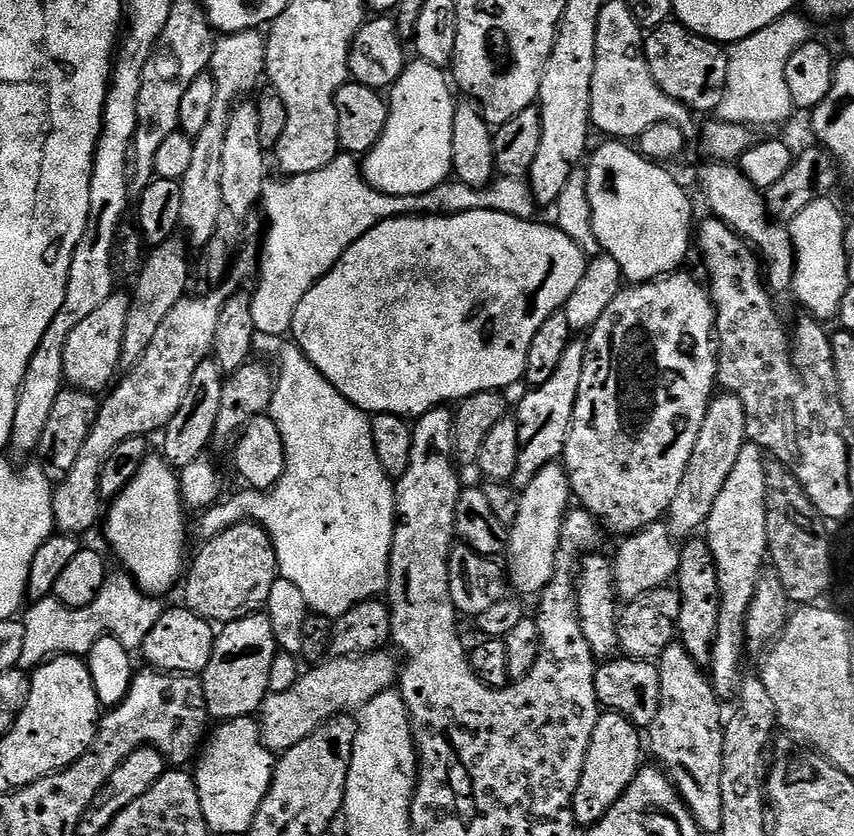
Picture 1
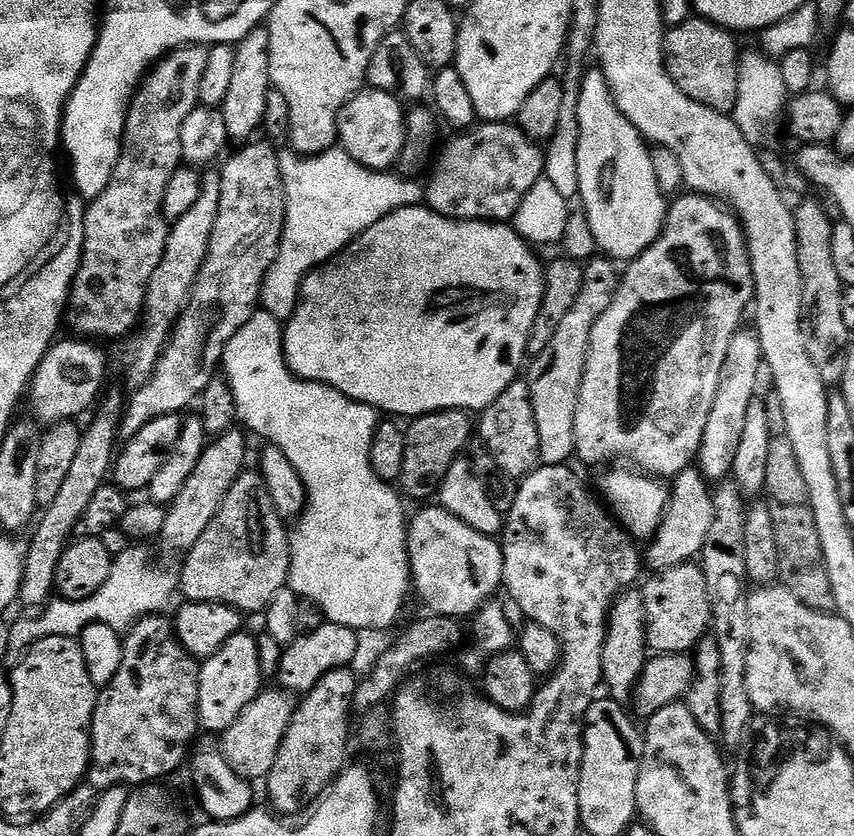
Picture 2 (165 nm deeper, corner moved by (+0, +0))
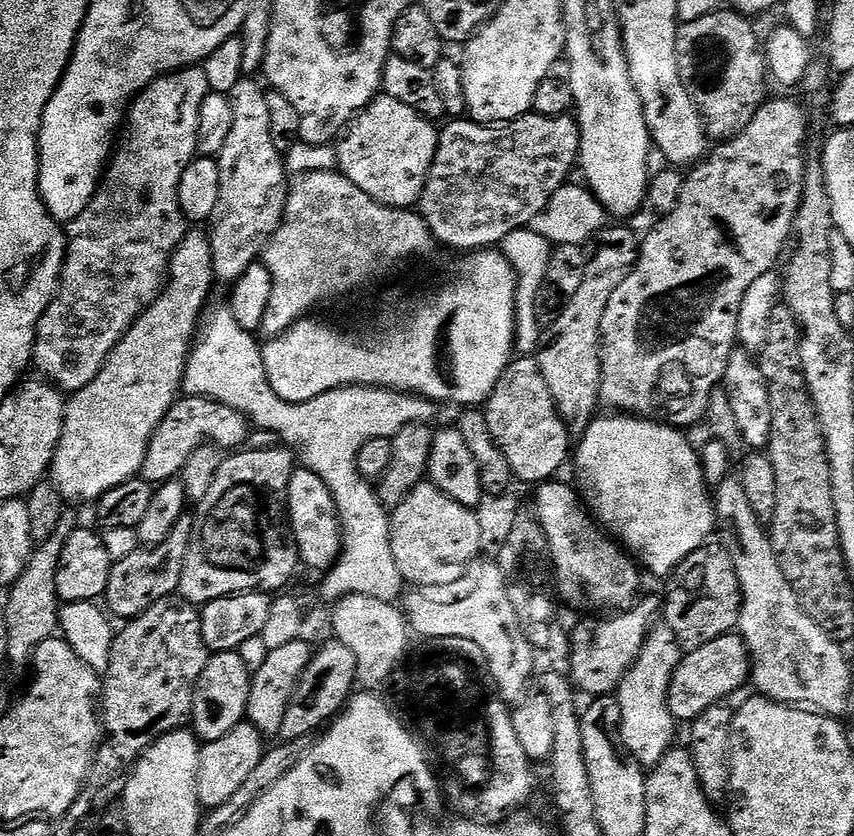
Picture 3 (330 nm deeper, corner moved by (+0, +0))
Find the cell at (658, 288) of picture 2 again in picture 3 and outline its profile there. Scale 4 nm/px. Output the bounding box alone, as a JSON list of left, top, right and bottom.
[600,98,810,430]

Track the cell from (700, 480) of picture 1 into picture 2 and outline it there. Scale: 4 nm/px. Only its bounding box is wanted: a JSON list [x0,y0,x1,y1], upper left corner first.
[698,330,764,482]

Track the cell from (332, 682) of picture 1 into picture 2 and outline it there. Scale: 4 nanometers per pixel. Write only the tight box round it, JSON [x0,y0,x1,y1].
[222,691,298,782]

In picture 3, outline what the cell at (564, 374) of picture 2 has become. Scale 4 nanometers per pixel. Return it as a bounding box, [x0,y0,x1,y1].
[534,227,638,438]

